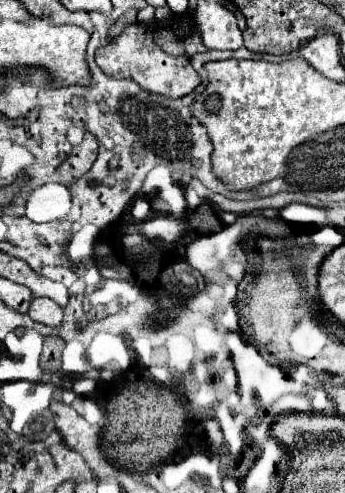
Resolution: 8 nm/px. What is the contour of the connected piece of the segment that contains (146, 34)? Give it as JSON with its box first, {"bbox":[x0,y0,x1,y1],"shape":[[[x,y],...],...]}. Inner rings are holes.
{"bbox":[95,24,200,98],"shape":[[[131,24],[127,26],[119,36],[115,36],[109,44],[101,46],[95,54],[95,60],[99,68],[115,78],[133,78],[143,90],[169,96],[169,98],[181,98],[191,94],[199,84],[200,77],[190,64],[187,54],[183,56],[169,56],[165,54],[153,40],[155,30],[159,30],[159,24]]]}

